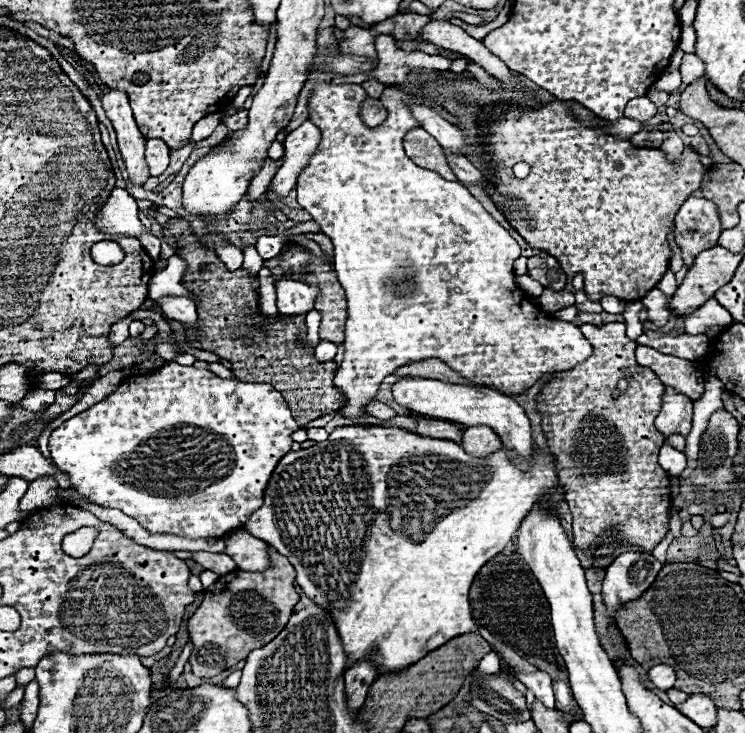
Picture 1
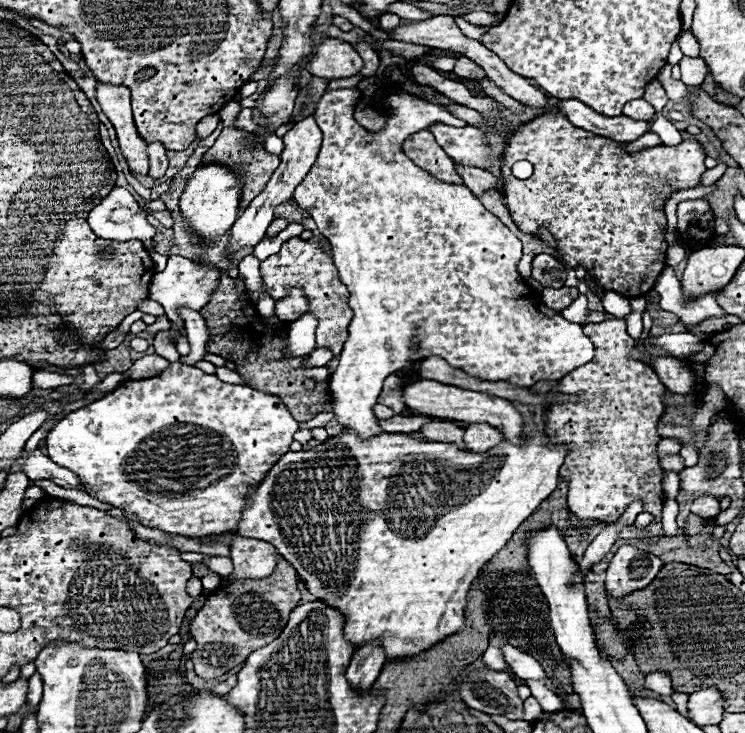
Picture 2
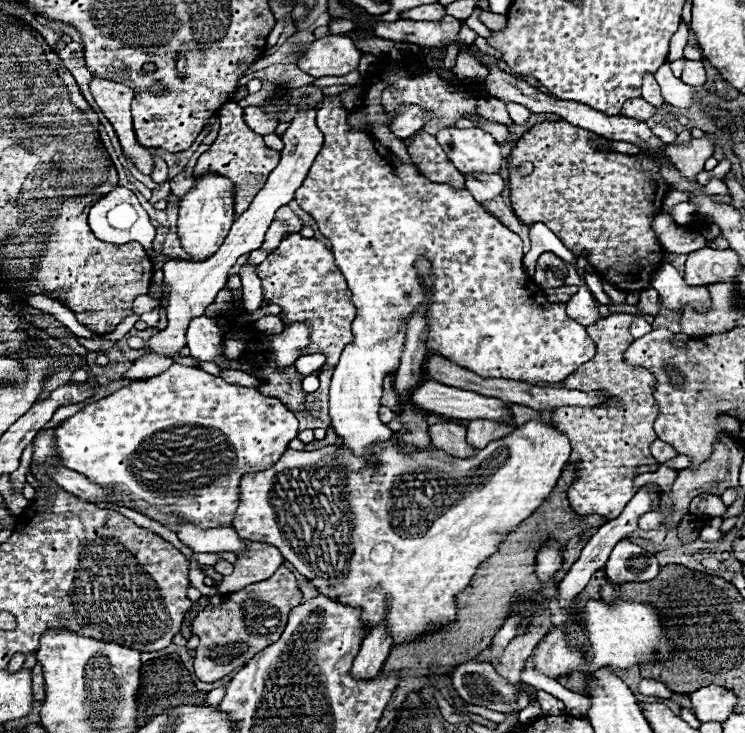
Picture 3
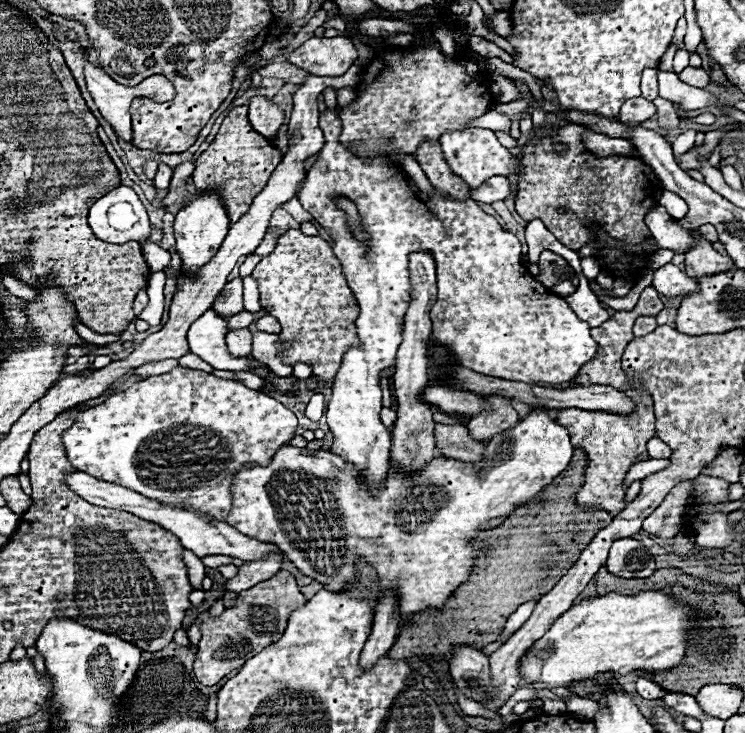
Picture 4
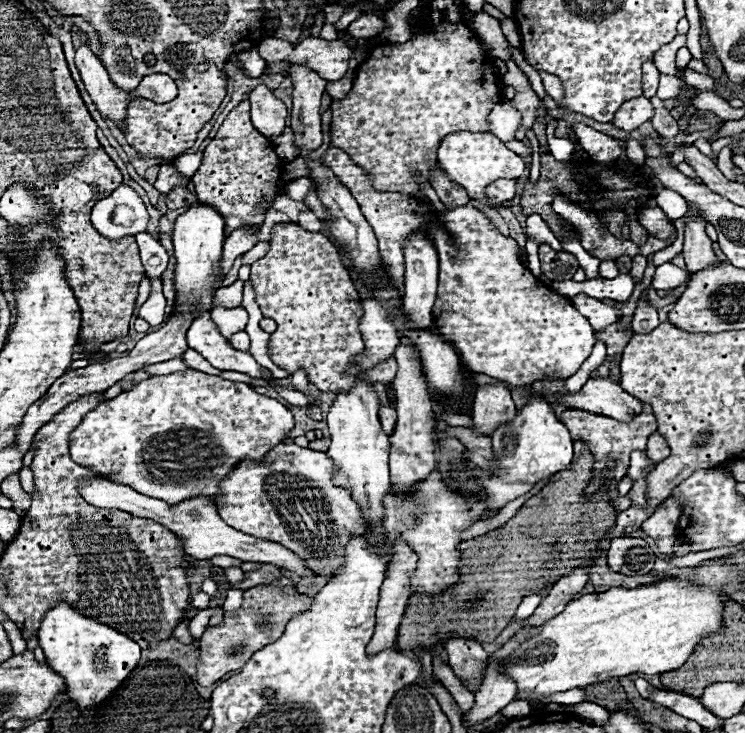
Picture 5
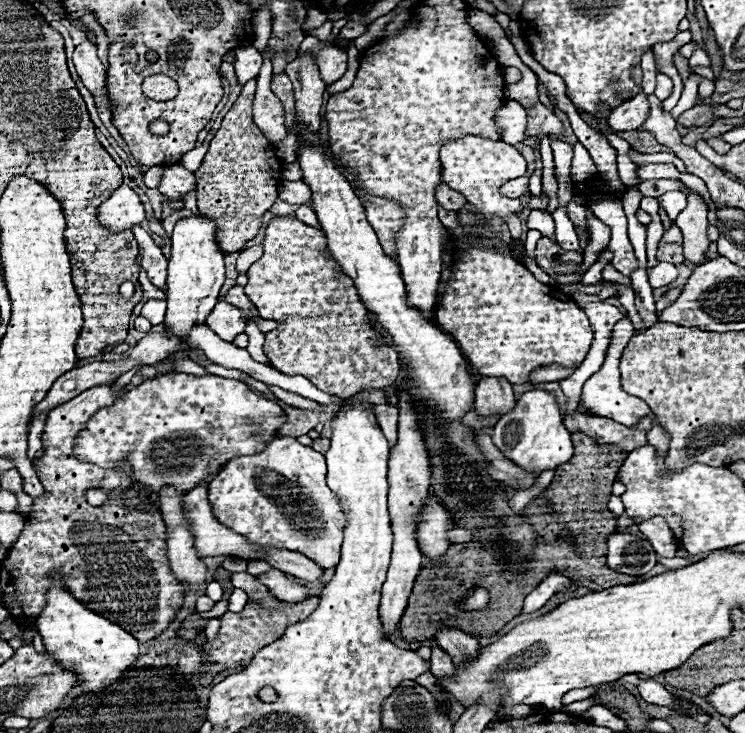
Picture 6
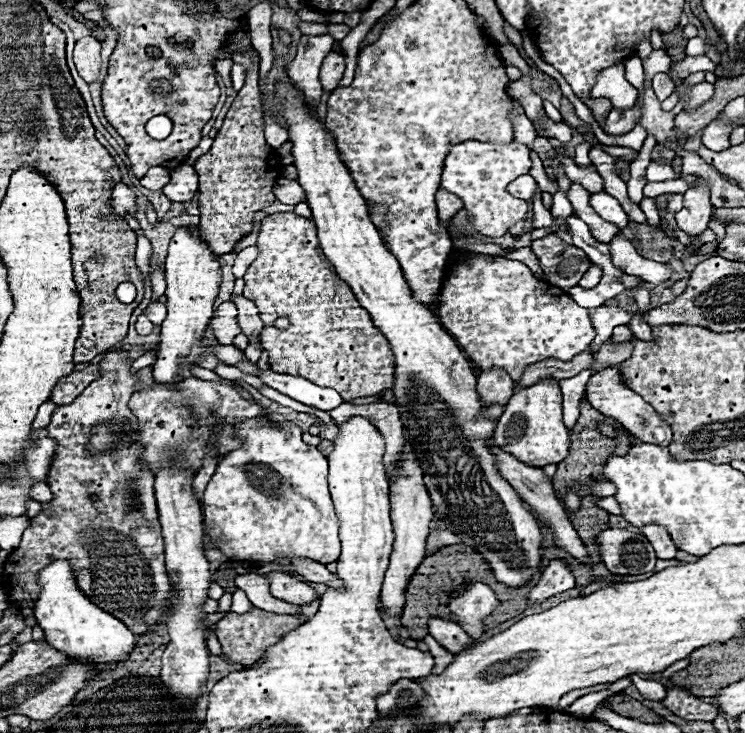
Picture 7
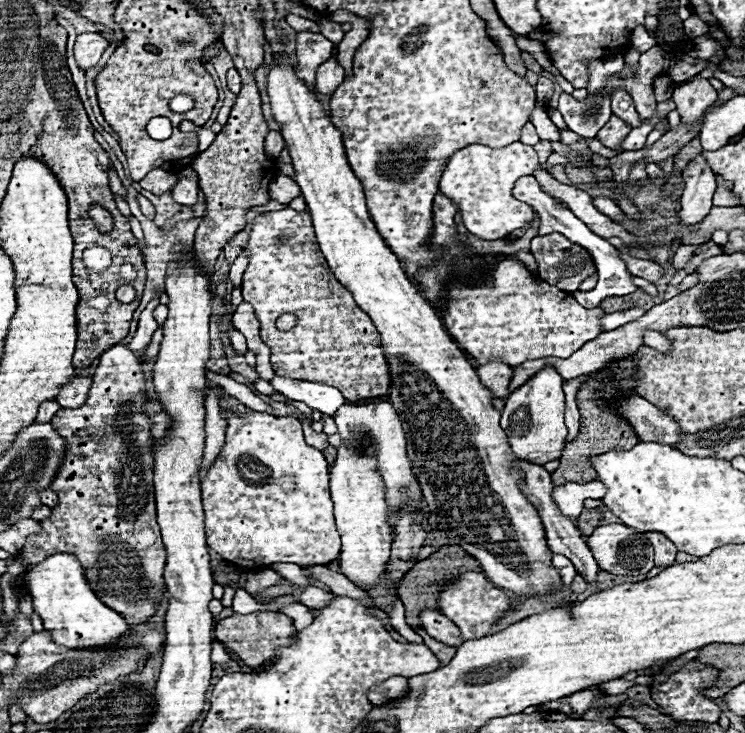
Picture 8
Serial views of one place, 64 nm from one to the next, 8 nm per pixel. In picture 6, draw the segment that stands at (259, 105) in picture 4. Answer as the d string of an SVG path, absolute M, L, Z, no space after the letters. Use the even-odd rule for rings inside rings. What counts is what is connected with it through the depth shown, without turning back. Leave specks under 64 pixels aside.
M264 60L262 70L256 78L258 86L252 102L252 114L254 114L254 124L264 132L264 136L270 142L278 142L286 138L284 108L282 102L270 90L270 78L272 78L272 62Z

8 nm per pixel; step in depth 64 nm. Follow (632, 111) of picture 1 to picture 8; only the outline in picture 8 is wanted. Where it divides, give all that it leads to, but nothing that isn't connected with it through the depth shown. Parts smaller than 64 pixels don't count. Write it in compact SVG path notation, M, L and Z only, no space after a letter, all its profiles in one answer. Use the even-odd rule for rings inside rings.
M612 116L612 118L606 122L606 126L598 132L596 138L598 138L604 146L608 146L608 148L618 148L618 150L620 150L620 142L628 136L630 130L632 130L632 128L630 128L628 122L620 120L618 116Z

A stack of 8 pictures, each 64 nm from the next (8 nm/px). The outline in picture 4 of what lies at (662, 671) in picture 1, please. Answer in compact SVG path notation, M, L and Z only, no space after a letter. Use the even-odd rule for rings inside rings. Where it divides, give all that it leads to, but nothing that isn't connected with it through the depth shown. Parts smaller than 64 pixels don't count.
M640 678L636 682L636 690L638 690L638 694L642 698L648 698L648 700L652 700L652 698L664 698L668 694L664 688L660 688L658 684L654 684L654 682L646 680L646 678Z

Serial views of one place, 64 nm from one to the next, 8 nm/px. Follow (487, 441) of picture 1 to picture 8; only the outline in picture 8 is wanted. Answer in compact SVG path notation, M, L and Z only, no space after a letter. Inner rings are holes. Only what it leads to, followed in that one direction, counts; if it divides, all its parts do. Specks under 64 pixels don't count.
M490 362L476 368L480 382L492 392L492 398L506 398L510 394L508 384L512 380L512 368L502 362Z

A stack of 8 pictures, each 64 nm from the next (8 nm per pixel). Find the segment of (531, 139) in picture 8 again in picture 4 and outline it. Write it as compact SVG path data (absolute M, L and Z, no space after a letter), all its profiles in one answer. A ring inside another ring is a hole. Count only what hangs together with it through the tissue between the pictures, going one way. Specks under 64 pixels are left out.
M486 112L484 116L480 116L480 118L470 121L468 126L488 128L488 130L494 130L494 132L498 132L498 130L508 132L508 130L510 130L510 118L506 118L506 116L500 114L500 112Z

